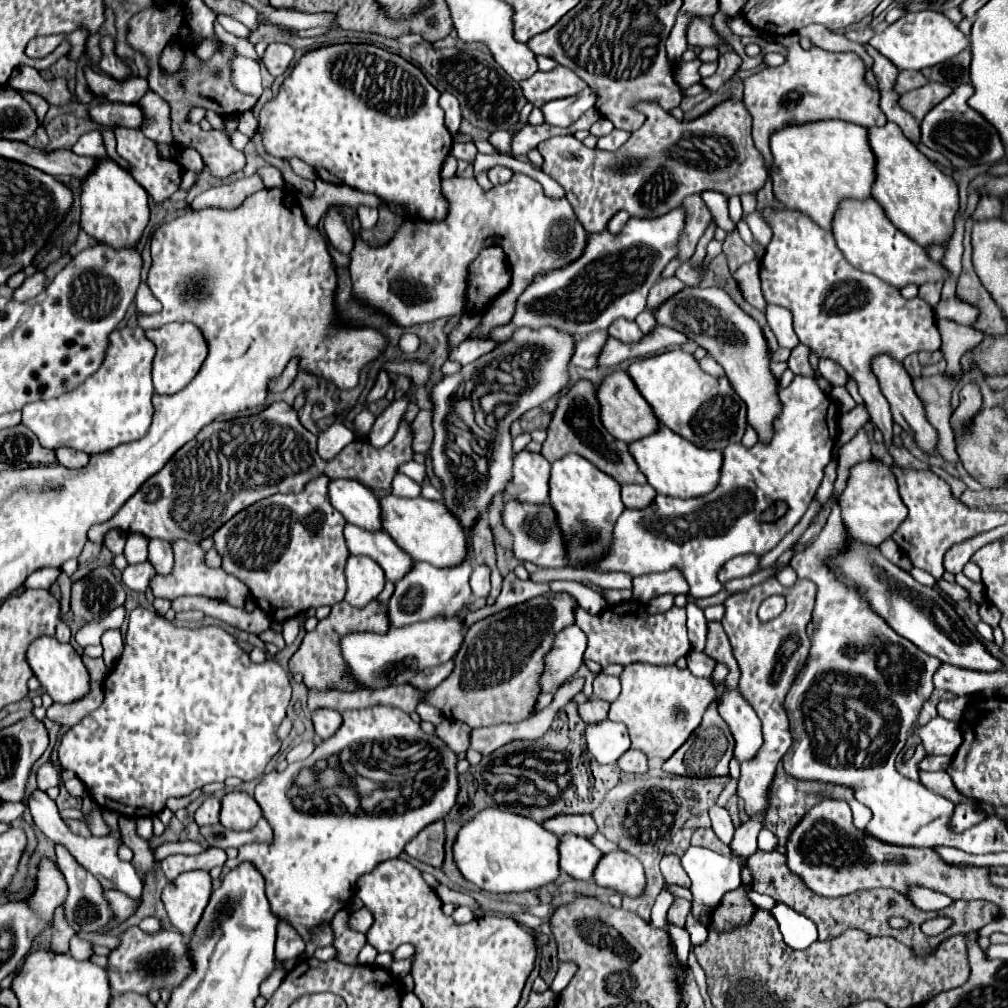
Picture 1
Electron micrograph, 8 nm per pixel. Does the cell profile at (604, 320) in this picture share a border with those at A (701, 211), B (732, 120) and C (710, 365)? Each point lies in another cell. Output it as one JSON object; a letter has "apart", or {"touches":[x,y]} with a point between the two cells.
{"A":{"touches":[680,230]},"B":{"touches":[654,217]},"C":"apart"}

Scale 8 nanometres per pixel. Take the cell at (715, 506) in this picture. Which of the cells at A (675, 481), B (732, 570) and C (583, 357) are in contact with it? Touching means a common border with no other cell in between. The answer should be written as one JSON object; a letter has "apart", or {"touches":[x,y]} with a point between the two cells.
{"A":{"touches":[702,495]},"B":{"touches":[733,557]},"C":"apart"}

